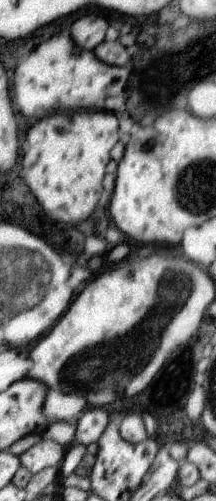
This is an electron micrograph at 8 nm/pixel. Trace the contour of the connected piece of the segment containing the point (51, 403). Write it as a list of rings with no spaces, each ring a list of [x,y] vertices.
[[[58,390],[48,392],[42,402],[42,414],[47,424],[54,422],[71,423],[78,420],[78,415],[85,407],[86,401],[80,396],[68,396]]]

